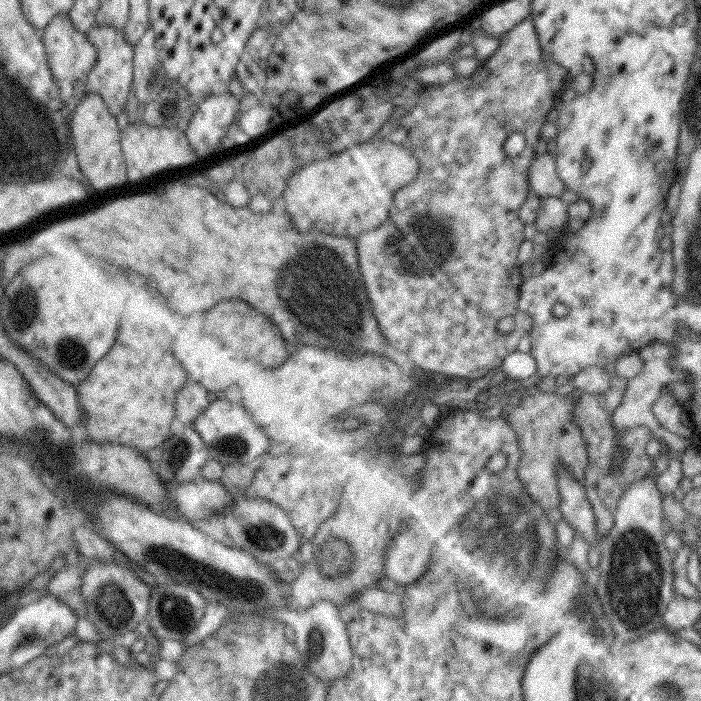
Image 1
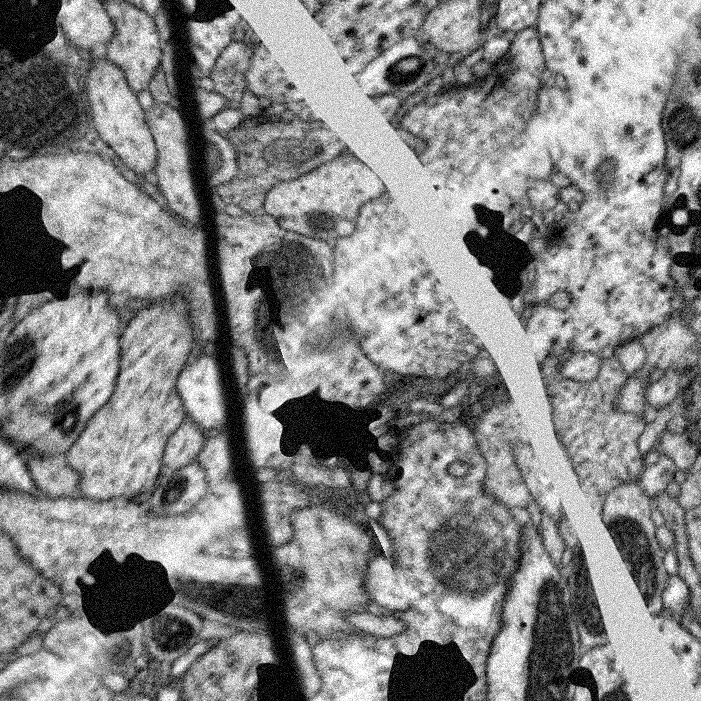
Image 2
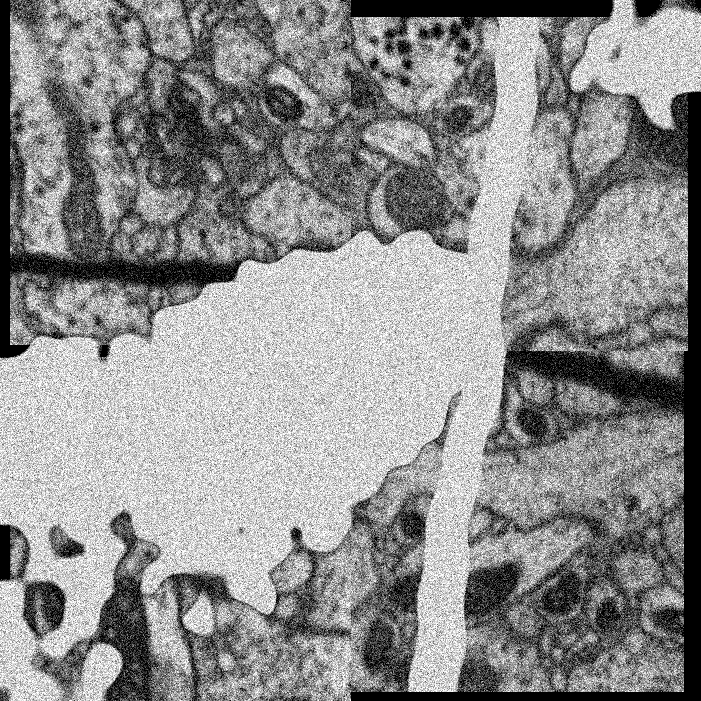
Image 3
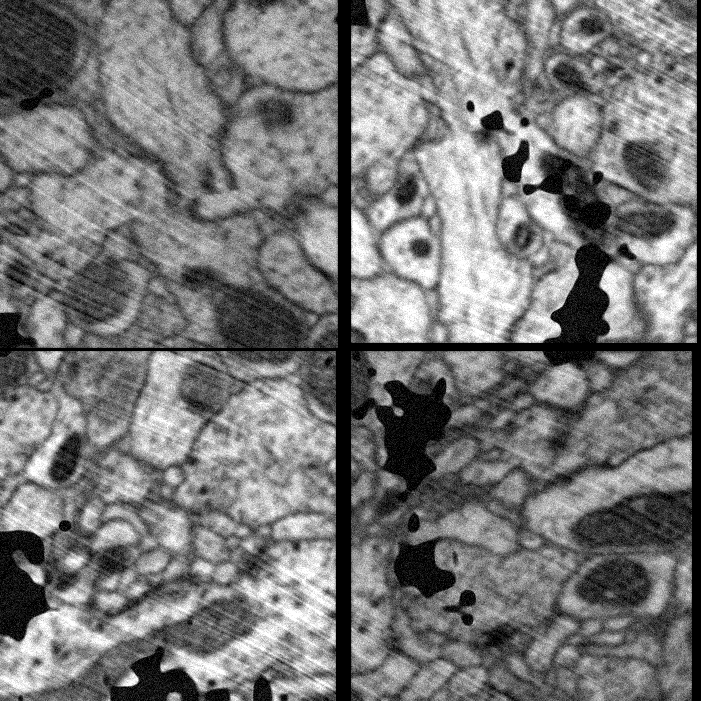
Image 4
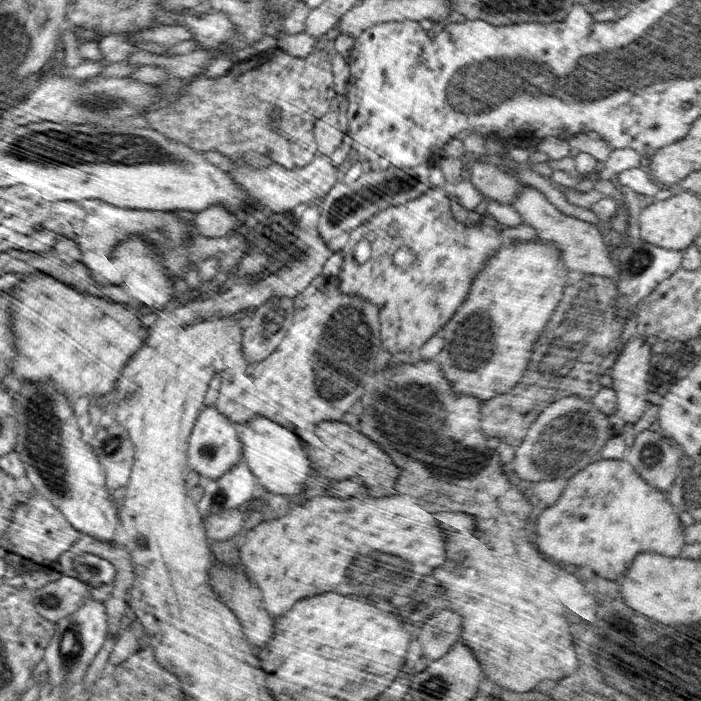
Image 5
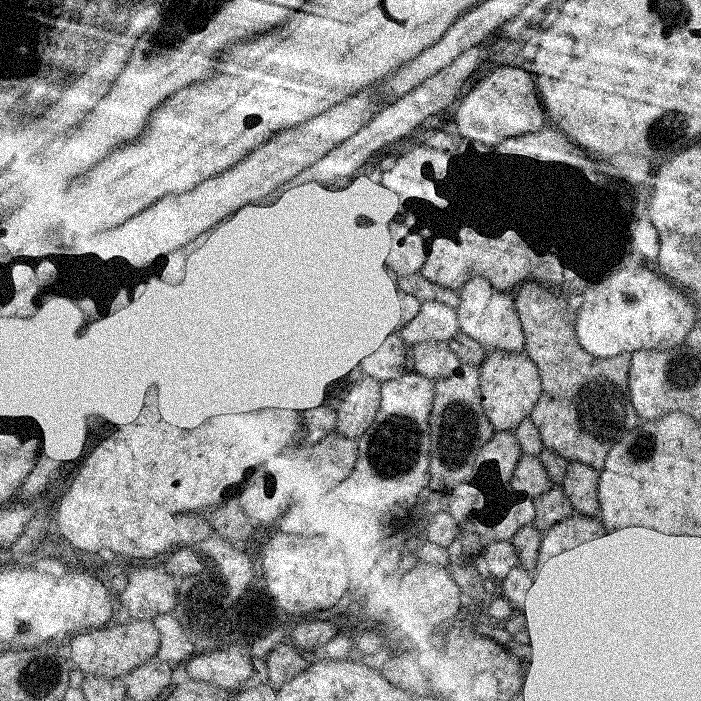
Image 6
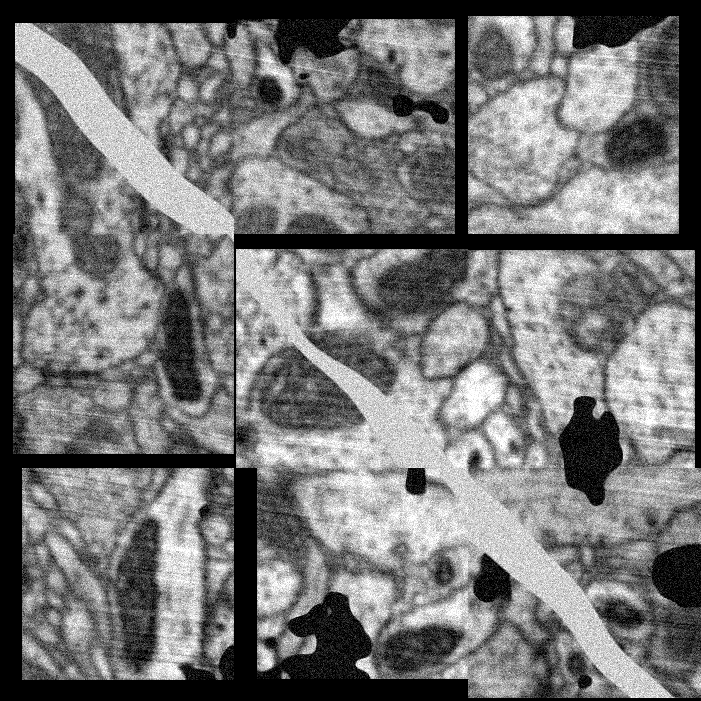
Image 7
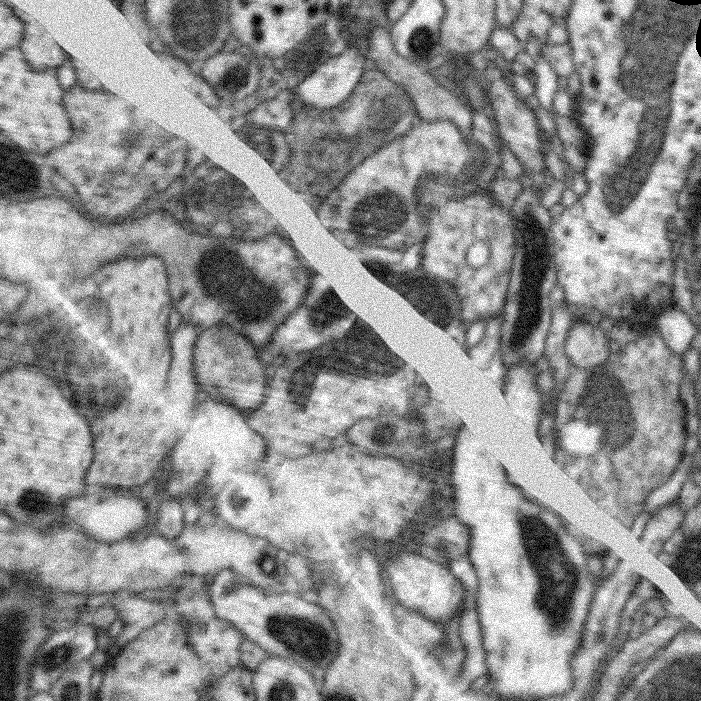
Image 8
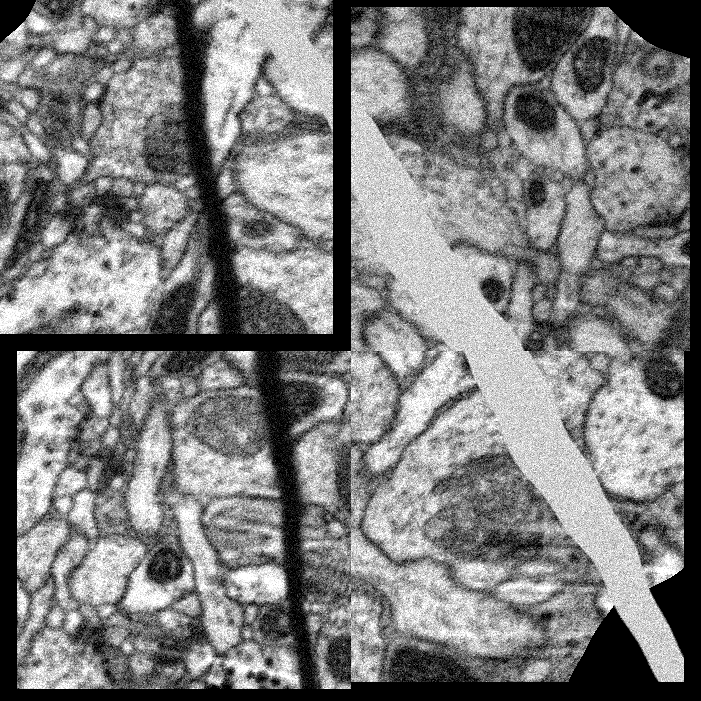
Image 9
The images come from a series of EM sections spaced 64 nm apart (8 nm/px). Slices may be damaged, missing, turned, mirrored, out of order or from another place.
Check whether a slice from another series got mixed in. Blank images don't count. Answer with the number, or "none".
6

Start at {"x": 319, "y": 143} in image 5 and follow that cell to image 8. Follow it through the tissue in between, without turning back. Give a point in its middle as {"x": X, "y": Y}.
{"x": 587, "y": 348}

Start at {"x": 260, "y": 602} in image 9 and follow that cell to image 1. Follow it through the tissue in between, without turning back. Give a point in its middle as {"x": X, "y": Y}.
{"x": 211, "y": 122}

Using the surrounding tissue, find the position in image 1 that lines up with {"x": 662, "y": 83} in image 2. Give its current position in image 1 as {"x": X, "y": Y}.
{"x": 685, "y": 75}

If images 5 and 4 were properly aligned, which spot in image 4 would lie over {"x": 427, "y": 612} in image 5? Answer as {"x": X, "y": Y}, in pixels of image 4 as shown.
{"x": 218, "y": 65}

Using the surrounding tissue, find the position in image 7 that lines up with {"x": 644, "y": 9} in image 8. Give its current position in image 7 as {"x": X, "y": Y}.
{"x": 106, "y": 39}

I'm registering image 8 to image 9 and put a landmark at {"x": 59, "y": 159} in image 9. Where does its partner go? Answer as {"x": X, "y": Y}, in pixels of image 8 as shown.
{"x": 691, "y": 329}

